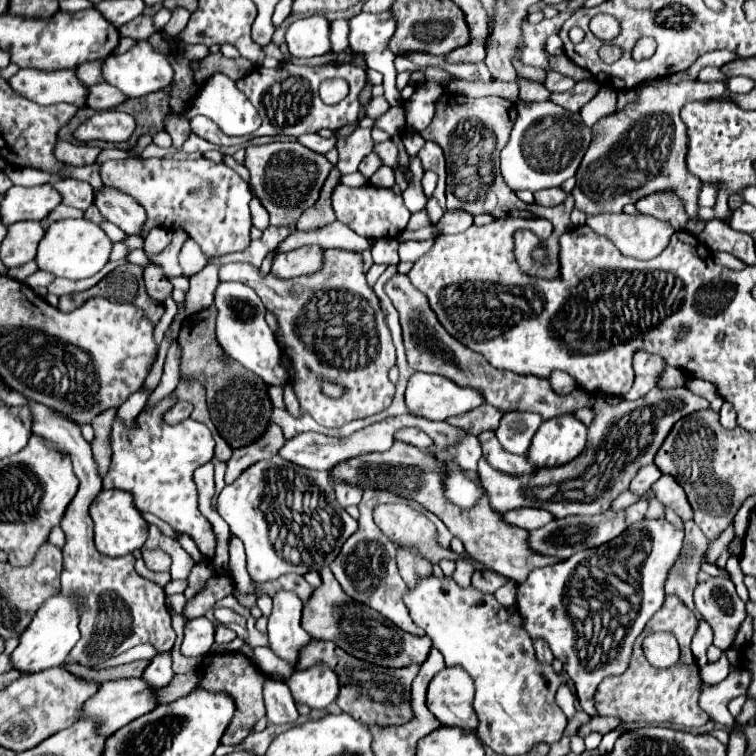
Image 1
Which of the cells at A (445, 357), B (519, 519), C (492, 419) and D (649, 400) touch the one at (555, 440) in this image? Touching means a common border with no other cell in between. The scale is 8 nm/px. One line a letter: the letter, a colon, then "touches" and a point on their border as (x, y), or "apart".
A: touches (558, 415)
B: apart
C: apart
D: touches (573, 458)

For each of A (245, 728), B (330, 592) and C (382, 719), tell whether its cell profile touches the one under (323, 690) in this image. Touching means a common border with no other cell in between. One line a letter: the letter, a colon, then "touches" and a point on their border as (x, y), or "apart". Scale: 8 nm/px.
A: apart
B: apart
C: touches (331, 669)

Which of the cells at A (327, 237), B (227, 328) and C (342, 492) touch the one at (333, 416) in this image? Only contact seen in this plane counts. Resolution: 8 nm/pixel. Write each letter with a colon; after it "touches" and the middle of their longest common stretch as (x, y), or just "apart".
A: touches (344, 248)
B: touches (249, 287)
C: apart

